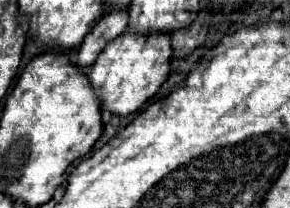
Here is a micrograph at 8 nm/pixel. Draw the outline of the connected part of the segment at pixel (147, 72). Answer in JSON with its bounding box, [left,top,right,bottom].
[89,29,171,117]

